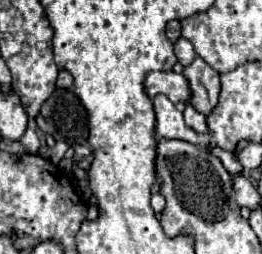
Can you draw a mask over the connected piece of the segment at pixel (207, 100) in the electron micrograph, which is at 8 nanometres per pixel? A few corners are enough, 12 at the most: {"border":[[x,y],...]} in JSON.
{"border":[[200,56],[184,68],[192,106],[208,114],[218,104],[220,74]]}

